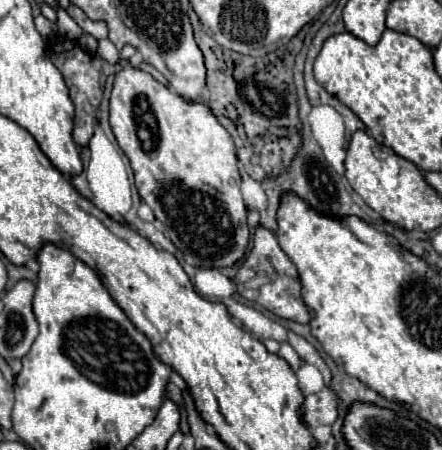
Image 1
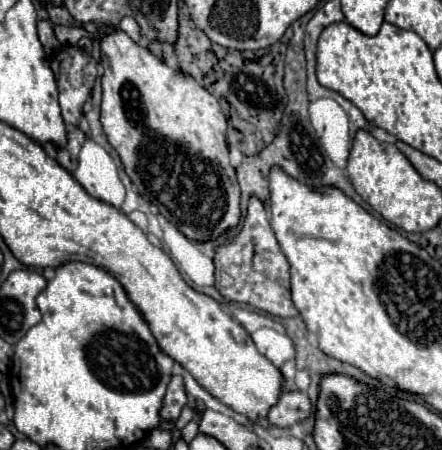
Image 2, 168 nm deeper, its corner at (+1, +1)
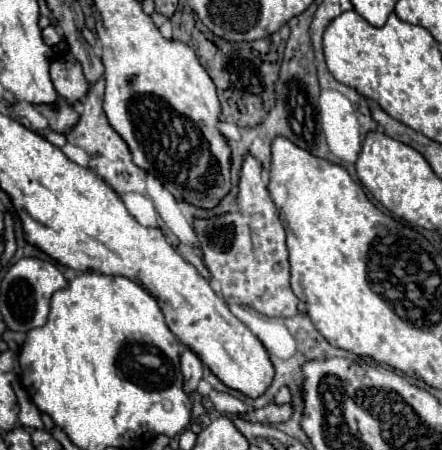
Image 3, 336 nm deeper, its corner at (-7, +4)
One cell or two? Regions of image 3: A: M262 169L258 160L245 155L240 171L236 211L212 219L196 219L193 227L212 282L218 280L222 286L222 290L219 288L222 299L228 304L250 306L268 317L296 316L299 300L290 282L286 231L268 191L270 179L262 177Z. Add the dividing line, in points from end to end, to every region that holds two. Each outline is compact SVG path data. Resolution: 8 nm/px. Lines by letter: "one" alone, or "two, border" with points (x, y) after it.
A: one

